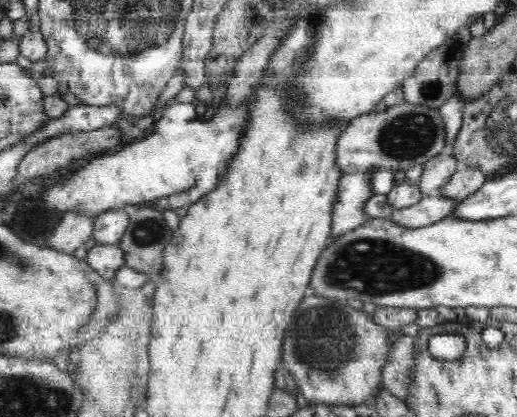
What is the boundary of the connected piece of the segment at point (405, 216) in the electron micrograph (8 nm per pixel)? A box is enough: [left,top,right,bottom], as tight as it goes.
[391,194,458,229]

